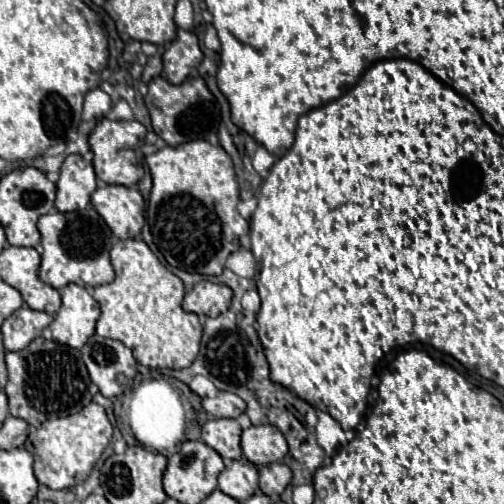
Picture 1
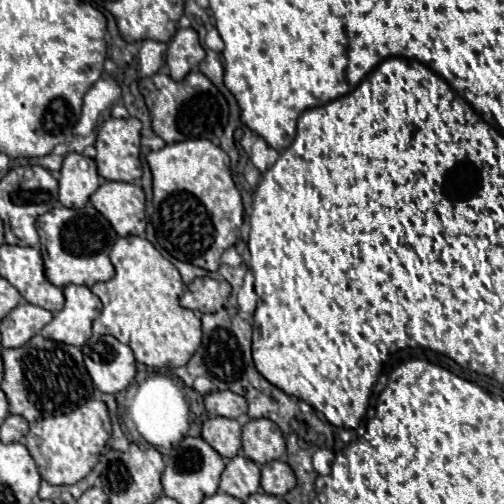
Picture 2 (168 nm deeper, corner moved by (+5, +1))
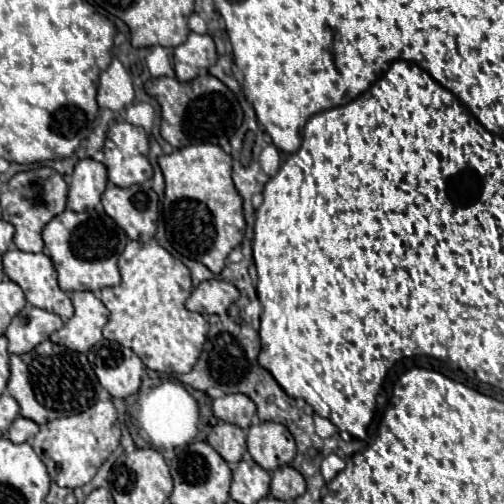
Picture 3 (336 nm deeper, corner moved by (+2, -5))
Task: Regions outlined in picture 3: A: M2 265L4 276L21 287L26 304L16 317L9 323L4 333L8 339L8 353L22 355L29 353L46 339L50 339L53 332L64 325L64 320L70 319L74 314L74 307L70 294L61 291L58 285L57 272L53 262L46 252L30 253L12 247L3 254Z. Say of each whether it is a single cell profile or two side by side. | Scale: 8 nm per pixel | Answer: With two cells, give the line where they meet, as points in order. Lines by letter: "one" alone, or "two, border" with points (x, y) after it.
A: two, border (27, 303), (54, 312), (64, 319)

